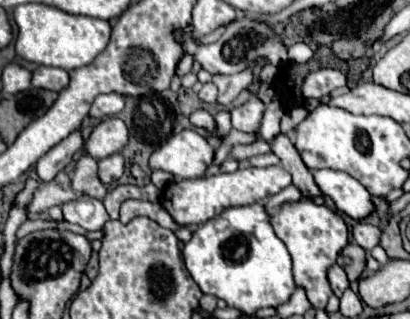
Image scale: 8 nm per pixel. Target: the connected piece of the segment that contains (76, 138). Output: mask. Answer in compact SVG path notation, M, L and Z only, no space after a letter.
M74 130L72 134L68 134L60 144L56 144L50 152L46 152L38 164L36 164L36 172L40 176L42 182L48 182L52 180L60 170L64 170L72 156L84 146L84 138L82 138L82 132L80 130Z

